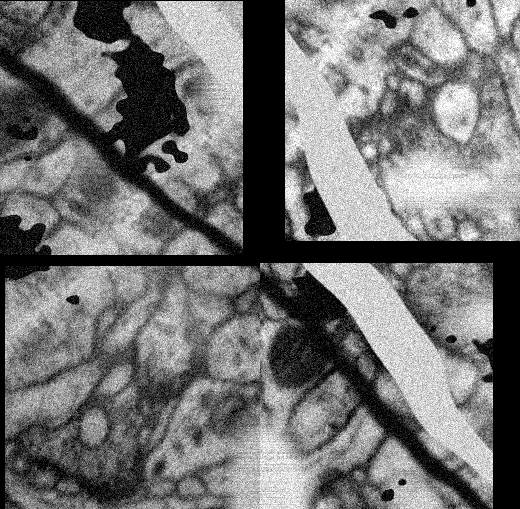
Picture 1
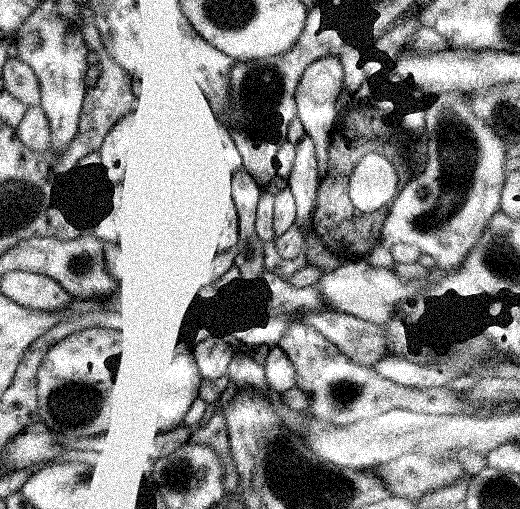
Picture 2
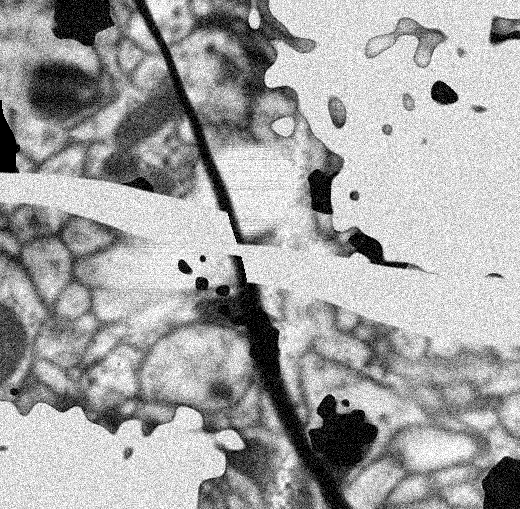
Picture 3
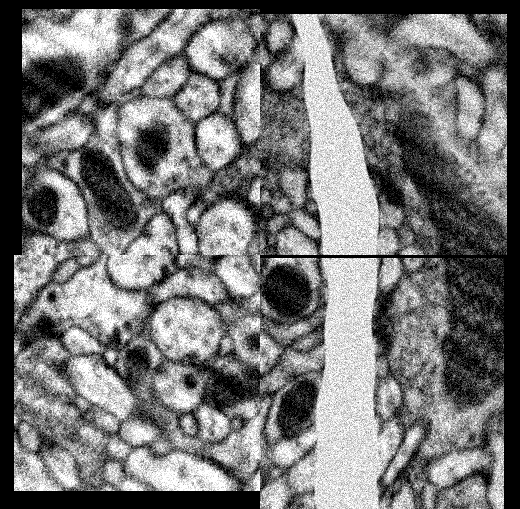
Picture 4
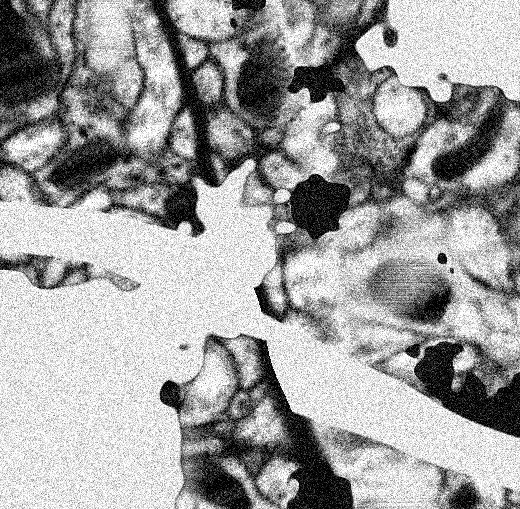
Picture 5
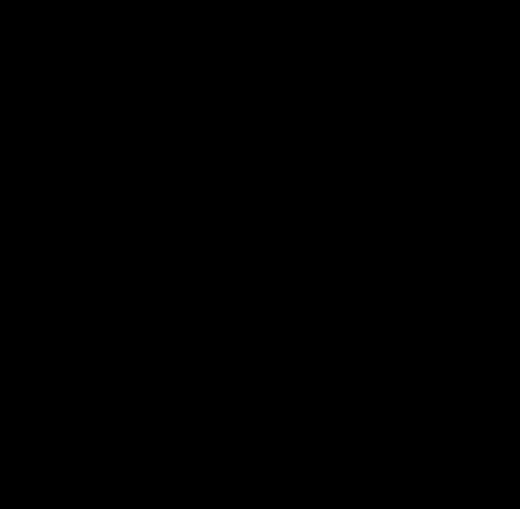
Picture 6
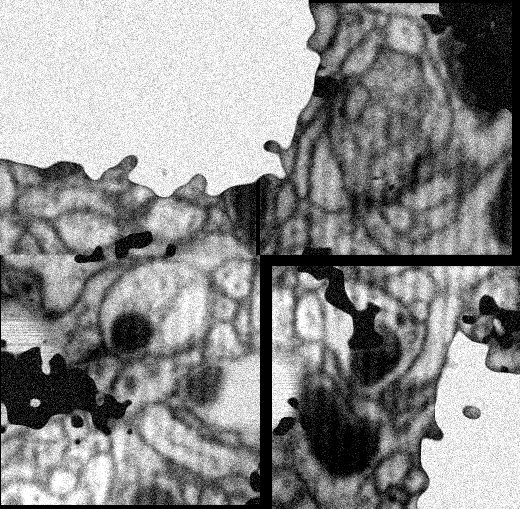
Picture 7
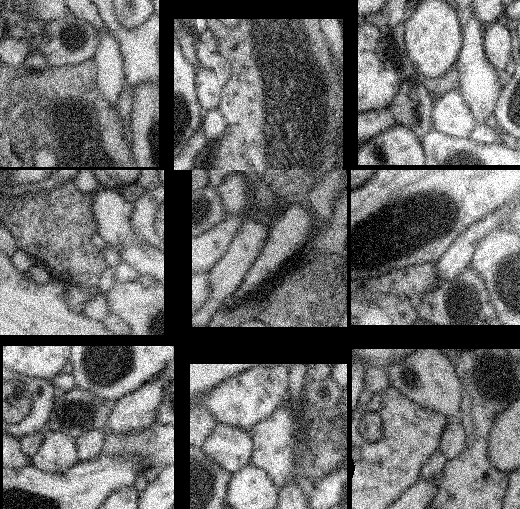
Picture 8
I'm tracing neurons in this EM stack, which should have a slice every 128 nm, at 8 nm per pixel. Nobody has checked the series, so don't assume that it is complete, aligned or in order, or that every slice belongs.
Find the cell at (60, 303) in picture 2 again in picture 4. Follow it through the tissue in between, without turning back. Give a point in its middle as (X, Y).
(51, 204)

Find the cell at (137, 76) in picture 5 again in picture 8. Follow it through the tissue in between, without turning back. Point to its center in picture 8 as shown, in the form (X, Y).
(230, 448)

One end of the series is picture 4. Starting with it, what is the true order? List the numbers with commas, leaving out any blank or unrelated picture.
4, 8, 1, 3, 7, 2, 5

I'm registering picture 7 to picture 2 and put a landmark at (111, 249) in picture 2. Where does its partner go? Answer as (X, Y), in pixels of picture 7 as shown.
(185, 197)

